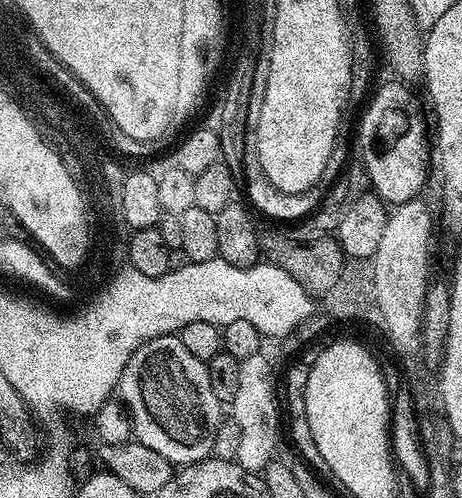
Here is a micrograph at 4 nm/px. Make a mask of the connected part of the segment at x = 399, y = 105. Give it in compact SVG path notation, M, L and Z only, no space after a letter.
M405 82L392 83L368 97L369 105L357 128L357 148L361 151L359 162L365 167L370 189L386 205L396 206L422 195L429 162L431 166L431 132L425 129L425 116L409 89L412 87Z

